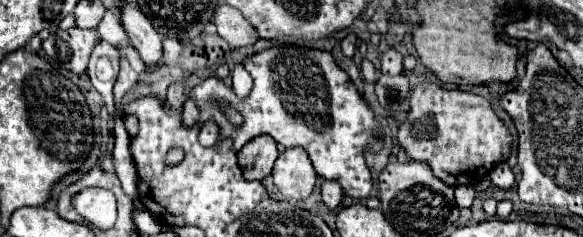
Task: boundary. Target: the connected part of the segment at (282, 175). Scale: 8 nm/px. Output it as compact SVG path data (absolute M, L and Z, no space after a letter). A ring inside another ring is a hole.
M292 147L276 159L272 179L284 197L304 201L310 197L318 175L308 159L308 153L302 147Z

